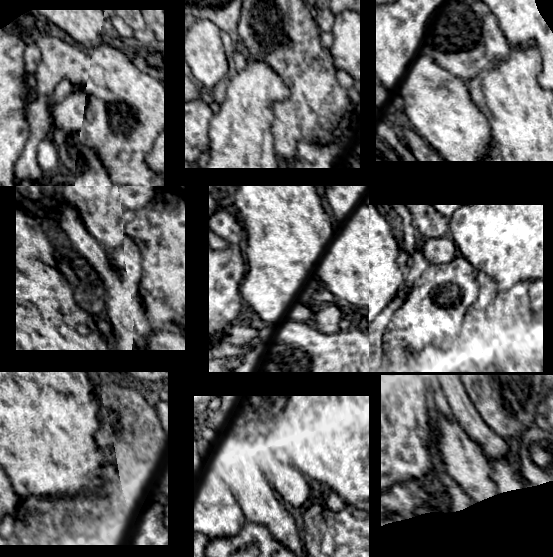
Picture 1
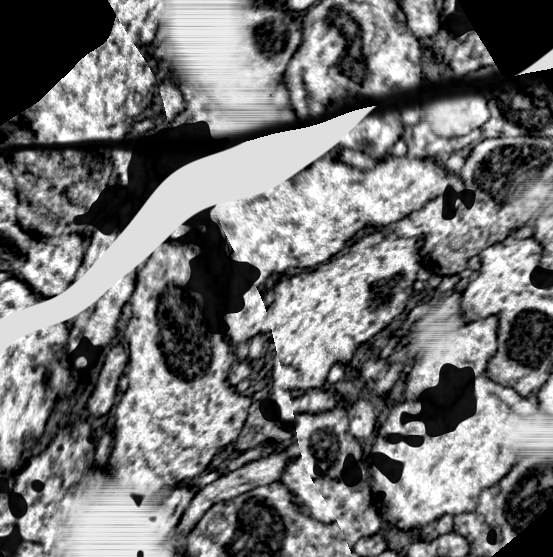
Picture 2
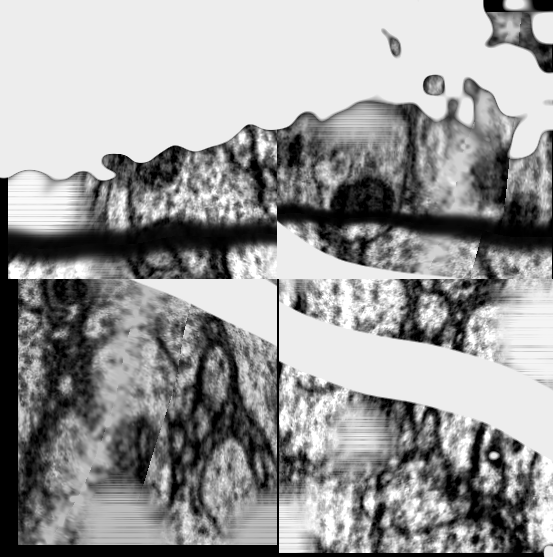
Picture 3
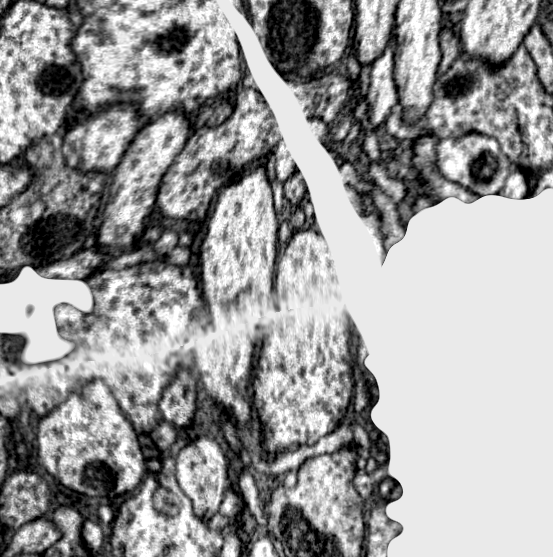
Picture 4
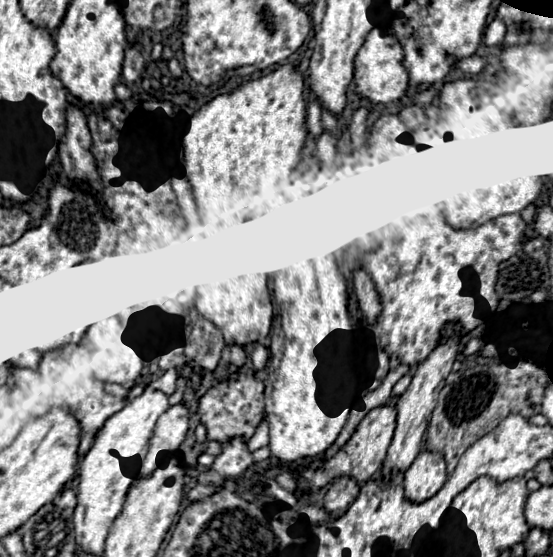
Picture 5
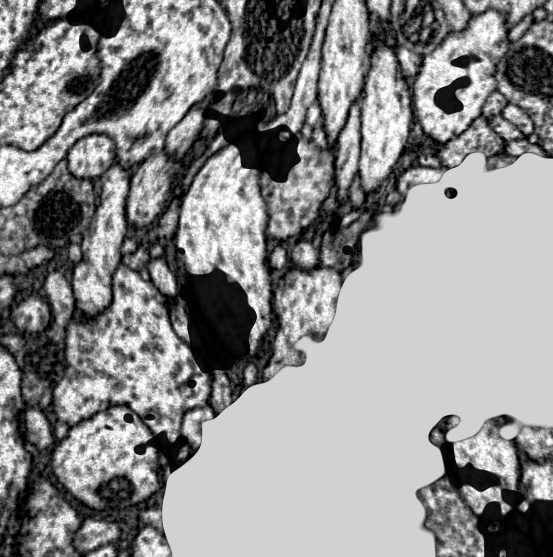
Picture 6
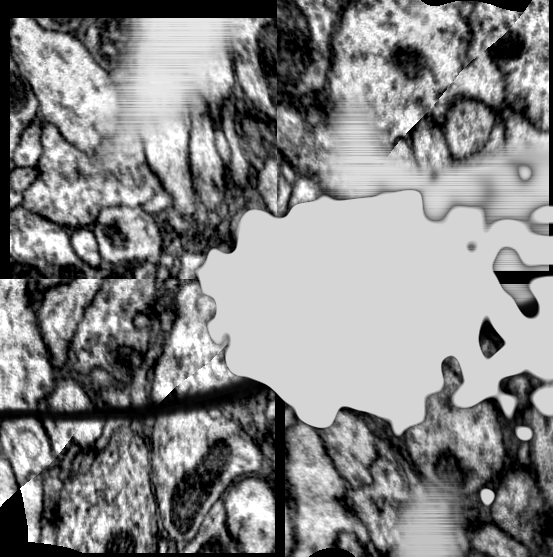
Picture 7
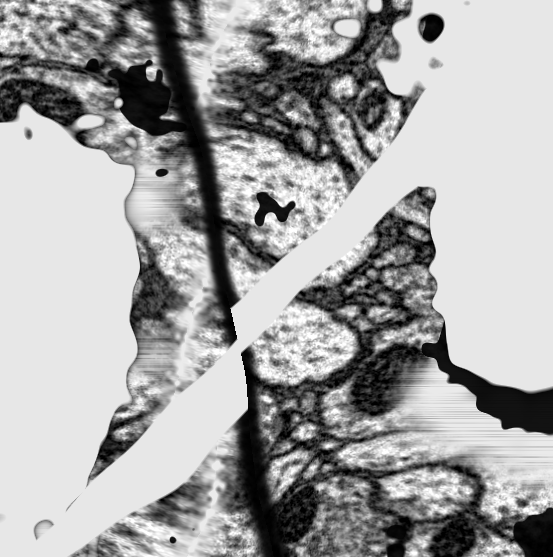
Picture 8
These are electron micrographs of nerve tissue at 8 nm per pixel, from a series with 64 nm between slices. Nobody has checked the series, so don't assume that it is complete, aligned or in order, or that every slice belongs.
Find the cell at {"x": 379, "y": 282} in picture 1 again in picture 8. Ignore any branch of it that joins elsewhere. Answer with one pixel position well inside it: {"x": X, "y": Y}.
{"x": 239, "y": 175}

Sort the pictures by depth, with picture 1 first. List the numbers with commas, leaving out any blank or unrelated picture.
1, 2, 8, 3, 4, 7, 5, 6

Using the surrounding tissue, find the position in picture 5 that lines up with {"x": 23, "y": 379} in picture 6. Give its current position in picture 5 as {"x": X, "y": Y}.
{"x": 551, "y": 264}

